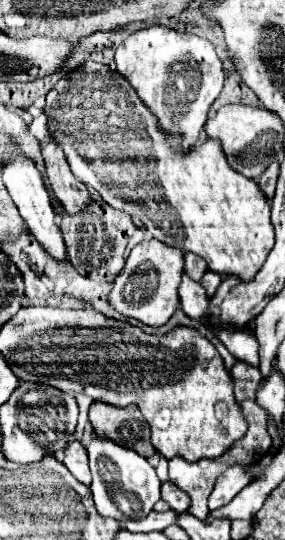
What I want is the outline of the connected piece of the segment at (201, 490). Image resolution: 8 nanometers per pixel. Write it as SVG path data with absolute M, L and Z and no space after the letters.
M232 448L228 454L212 460L200 460L200 462L184 462L182 458L174 458L170 462L170 480L184 490L192 504L190 514L198 520L204 520L208 516L208 494L212 492L212 482L222 474L224 466L232 466L232 462L256 462L258 458L250 448Z

